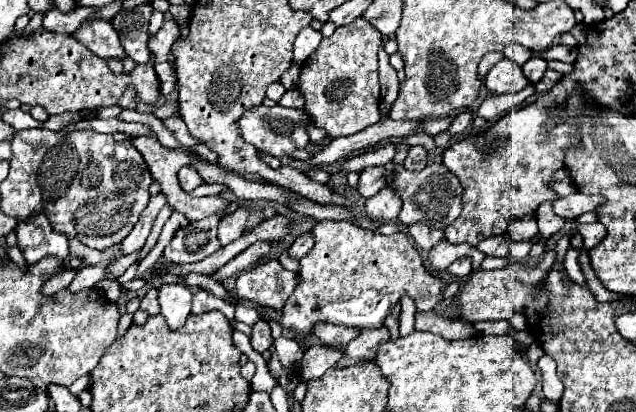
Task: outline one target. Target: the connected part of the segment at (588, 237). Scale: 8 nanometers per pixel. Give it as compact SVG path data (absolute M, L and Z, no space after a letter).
M595 221L595 223L589 223L589 225L579 225L579 235L583 237L583 245L585 245L585 249L589 251L589 249L593 249L607 233L605 233L605 227L599 223L599 221Z

